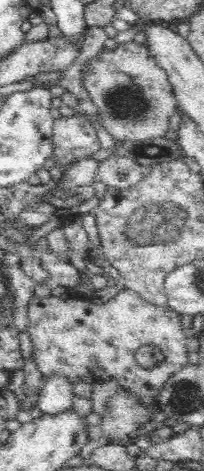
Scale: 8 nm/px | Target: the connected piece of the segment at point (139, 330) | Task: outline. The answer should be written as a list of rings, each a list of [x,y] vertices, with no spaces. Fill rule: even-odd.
[[[124,289],[116,294],[116,297],[112,299],[112,301],[105,301],[105,303],[100,303],[100,305],[96,304],[93,300],[93,297],[86,298],[68,298],[62,299],[62,297],[54,297],[54,295],[50,295],[50,297],[31,297],[30,303],[28,303],[28,308],[26,309],[26,315],[28,316],[28,324],[26,331],[28,335],[30,335],[30,339],[32,341],[32,357],[34,364],[36,364],[36,369],[40,370],[40,374],[42,374],[42,379],[47,380],[48,378],[58,376],[60,378],[66,379],[66,382],[70,384],[70,386],[78,385],[78,383],[88,383],[88,385],[94,385],[94,383],[102,383],[102,381],[116,381],[120,390],[127,391],[130,398],[134,400],[134,403],[138,404],[138,406],[142,406],[144,408],[156,409],[158,407],[159,395],[160,392],[164,389],[165,383],[172,378],[176,372],[179,372],[184,366],[188,366],[188,348],[187,348],[187,332],[183,331],[183,327],[181,325],[181,315],[172,309],[166,310],[166,308],[160,308],[145,299],[142,299],[140,295],[130,291],[128,289]],[[140,346],[156,346],[157,348],[161,348],[163,352],[163,357],[159,361],[158,367],[146,368],[142,367],[137,362],[136,352]]]

